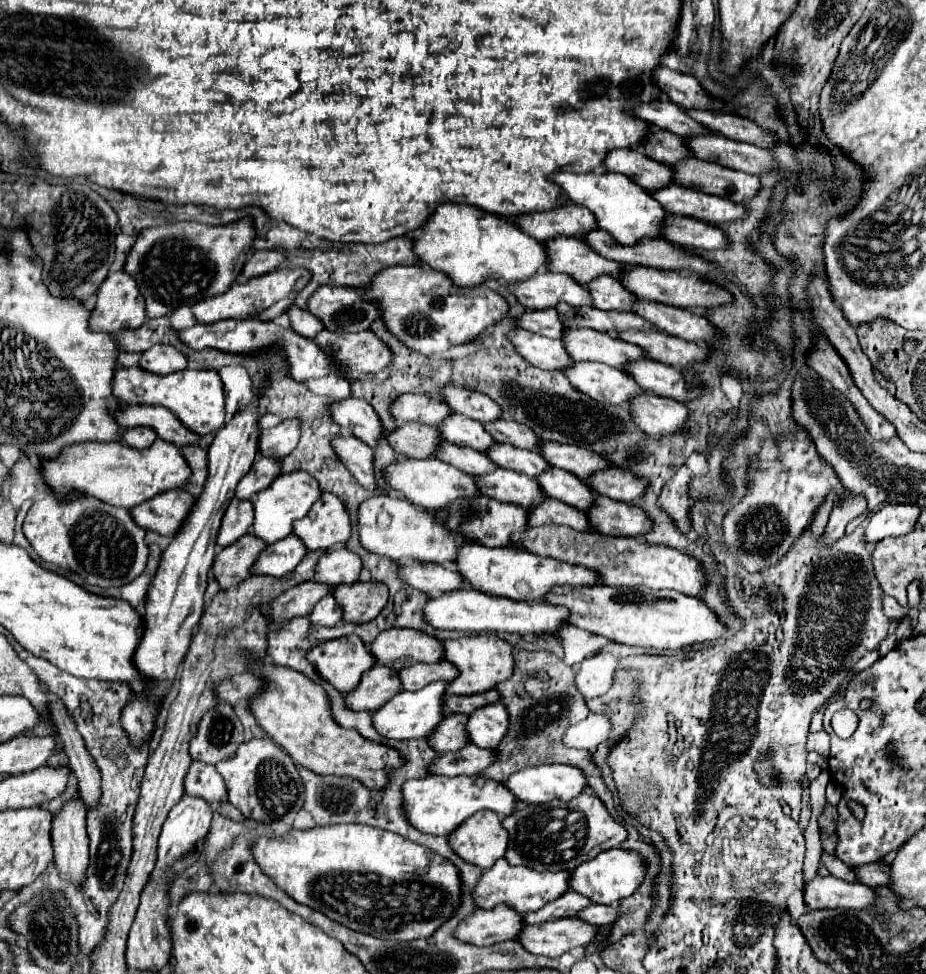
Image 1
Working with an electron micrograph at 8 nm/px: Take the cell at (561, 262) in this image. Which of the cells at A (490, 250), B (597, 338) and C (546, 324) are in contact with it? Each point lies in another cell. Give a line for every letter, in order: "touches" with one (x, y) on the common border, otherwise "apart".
A: touches (547, 255)
B: apart
C: apart

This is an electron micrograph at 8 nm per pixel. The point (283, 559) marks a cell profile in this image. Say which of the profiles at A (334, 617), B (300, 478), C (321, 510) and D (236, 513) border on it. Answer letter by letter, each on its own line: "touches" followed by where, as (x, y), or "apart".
A: apart
B: touches (279, 539)
C: touches (301, 540)
D: apart

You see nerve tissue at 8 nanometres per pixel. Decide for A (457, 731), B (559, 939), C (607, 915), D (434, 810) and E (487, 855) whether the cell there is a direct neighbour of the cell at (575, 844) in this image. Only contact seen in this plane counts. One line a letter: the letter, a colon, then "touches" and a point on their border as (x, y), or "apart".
A: apart
B: apart
C: apart
D: touches (511, 813)
E: touches (508, 836)

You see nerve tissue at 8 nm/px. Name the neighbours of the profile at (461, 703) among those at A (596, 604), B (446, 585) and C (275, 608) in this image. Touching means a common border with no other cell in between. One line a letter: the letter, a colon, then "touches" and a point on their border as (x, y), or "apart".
A: apart
B: apart
C: apart

